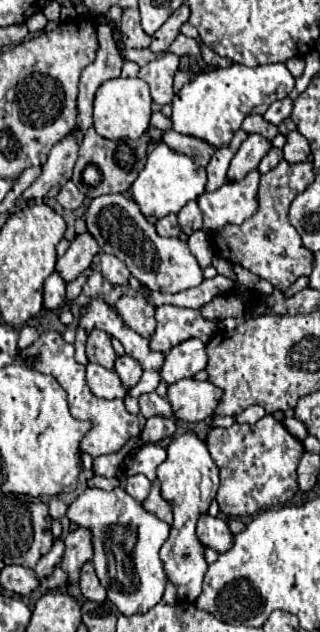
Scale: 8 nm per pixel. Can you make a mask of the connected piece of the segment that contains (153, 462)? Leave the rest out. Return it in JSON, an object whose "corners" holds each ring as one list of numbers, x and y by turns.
{"corners":[[142,445,138,453,134,453,134,463,132,467,124,473,126,477,142,473,146,475,150,481,156,481,156,469,160,463,166,461,166,449,162,449,160,445]]}

